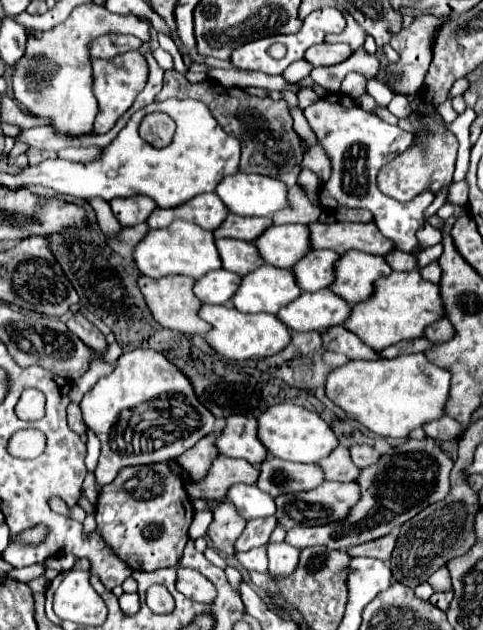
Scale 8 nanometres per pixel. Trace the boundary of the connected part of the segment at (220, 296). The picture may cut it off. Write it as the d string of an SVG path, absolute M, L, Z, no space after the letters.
M219 269L219 271L211 271L205 277L201 277L195 283L195 295L203 301L203 303L227 303L239 289L241 285L241 277Z

